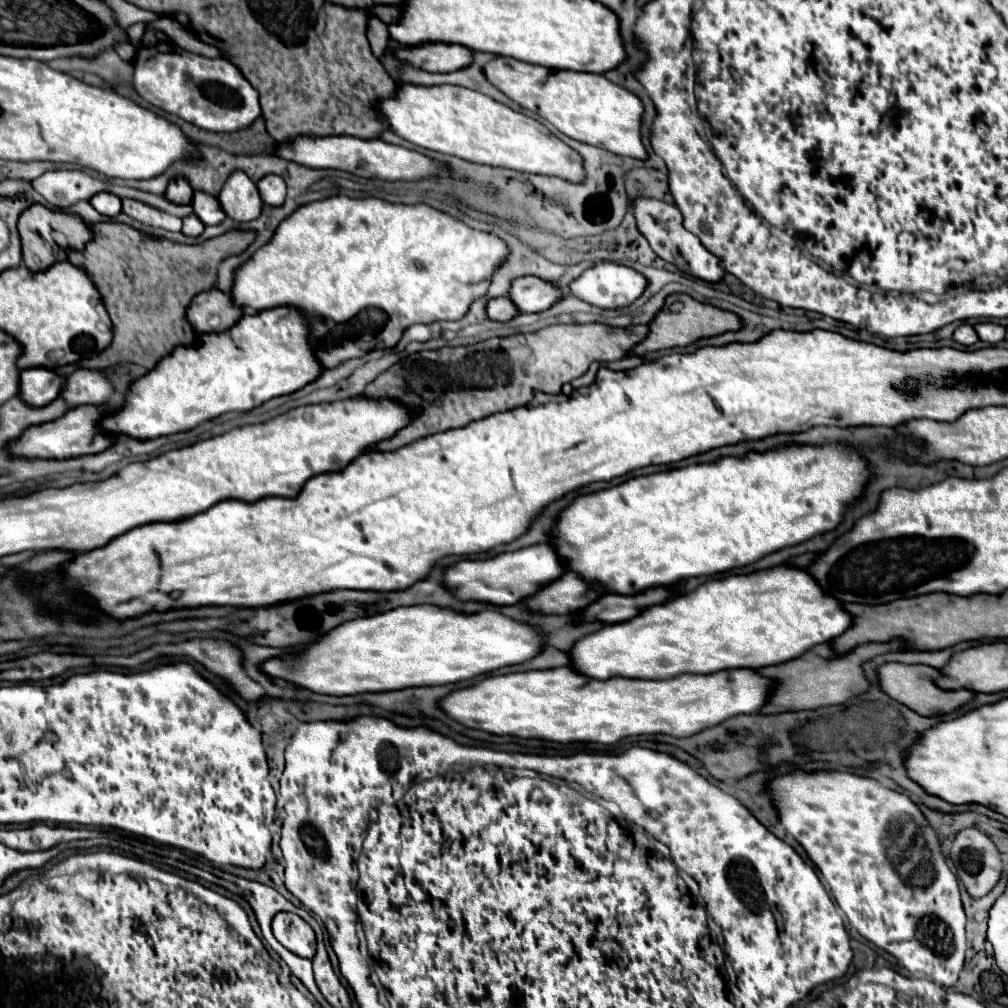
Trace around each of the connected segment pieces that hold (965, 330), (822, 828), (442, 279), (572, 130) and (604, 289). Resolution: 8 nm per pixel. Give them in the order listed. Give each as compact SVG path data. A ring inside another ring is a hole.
M962 323L956 331L954 331L954 341L958 341L958 343L962 343L962 345L974 345L976 341L978 341L978 335L976 335L976 331L974 331L974 327L972 325L968 325L968 323Z
M794 771L790 775L776 777L770 783L770 793L782 825L806 849L808 857L814 861L824 882L829 885L826 892L836 904L848 934L849 929L854 927L860 935L894 955L910 973L920 973L938 985L952 987L958 981L958 973L964 965L966 915L960 901L958 881L948 869L938 837L934 829L930 829L920 809L904 793L890 791L874 779L840 771ZM836 841L840 843L840 849L832 849Z
M336 195L336 197L328 197L322 201L314 201L308 203L304 207L300 207L296 213L292 213L292 217L288 217L288 221L282 221L282 225L276 229L272 241L264 247L260 247L252 259L248 259L236 273L236 281L232 287L232 301L240 307L244 307L246 313L258 313L264 309L272 309L272 307L280 307L280 305L296 305L298 309L304 311L304 315L308 315L310 321L310 341L314 345L316 357L320 359L320 363L324 365L324 369L332 369L342 361L354 359L354 357L362 357L374 349L390 349L398 343L398 339L402 337L402 333L414 325L414 323L434 323L434 321L458 321L462 319L470 305L484 297L484 293L488 293L488 285L492 281L494 271L508 259L508 245L494 233L484 233L484 231L476 231L468 225L464 225L460 219L442 213L430 205L418 203L418 205L402 205L402 203L388 203L376 197L368 197L368 199L350 199L346 195Z
M510 57L490 59L482 73L506 97L550 121L570 139L584 141L588 145L608 149L610 153L634 157L640 161L648 157L640 139L640 117L644 109L642 101L624 87L608 81L604 75L544 69L540 65L528 65Z
M596 263L570 283L572 295L602 309L632 305L646 289L646 277L620 263Z

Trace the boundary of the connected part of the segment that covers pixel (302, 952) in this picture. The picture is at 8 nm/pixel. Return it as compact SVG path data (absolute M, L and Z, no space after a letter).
M278 913L272 921L274 937L292 953L312 959L316 953L316 937L312 927L296 913Z

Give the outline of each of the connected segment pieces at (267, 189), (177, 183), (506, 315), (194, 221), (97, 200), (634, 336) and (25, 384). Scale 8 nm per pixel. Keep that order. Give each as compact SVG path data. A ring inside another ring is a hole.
M272 173L272 175L266 175L264 179L258 181L258 191L260 191L264 205L280 207L284 203L284 197L286 197L286 183L280 175Z
M176 177L168 183L168 189L166 189L166 197L174 203L180 203L180 205L186 205L192 201L192 193L194 189L188 185L188 181L184 181L184 177Z
M498 297L498 299L492 299L486 307L486 313L490 319L494 321L510 321L514 319L516 315L520 315L518 307L512 303L510 297Z
M192 213L192 217L186 217L186 219L184 219L184 227L182 227L182 233L184 233L184 235L198 237L202 231L204 231L204 223L200 223L194 213Z
M96 193L96 197L90 199L92 207L108 217L114 217L120 213L120 197L112 195L112 193Z
M604 323L550 325L536 333L494 337L466 347L444 347L438 351L406 355L400 363L370 383L364 395L396 399L408 407L420 407L422 413L392 439L382 441L372 449L394 451L426 435L466 427L470 421L484 419L492 413L528 405L534 397L534 391L560 393L562 385L584 375L590 363L618 361L628 355L634 345L646 339L648 331L648 325L616 329Z
M34 367L20 373L20 399L32 407L44 407L60 397L64 377L46 367Z

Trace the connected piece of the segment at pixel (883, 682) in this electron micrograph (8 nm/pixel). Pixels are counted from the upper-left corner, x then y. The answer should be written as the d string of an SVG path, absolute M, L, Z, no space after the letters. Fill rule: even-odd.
M886 663L882 667L878 667L878 683L880 689L900 701L902 705L906 705L908 709L920 713L920 715L944 715L954 711L956 707L960 707L962 703L966 703L968 699L972 699L972 691L966 689L958 689L958 691L944 691L940 687L934 685L932 679L936 679L936 671L934 667L928 665L904 665L904 663Z

